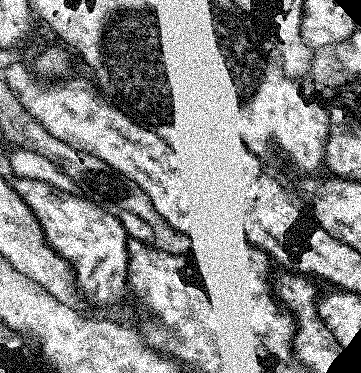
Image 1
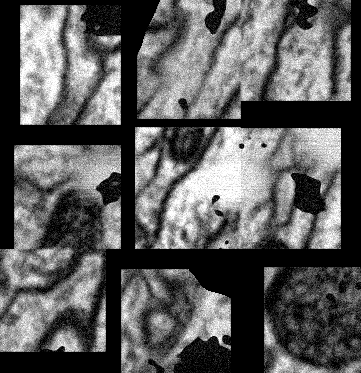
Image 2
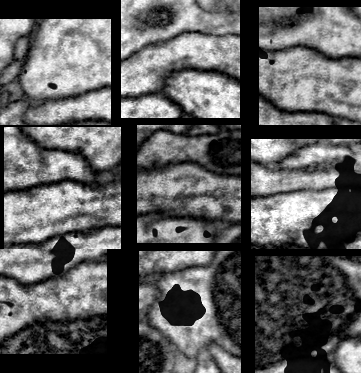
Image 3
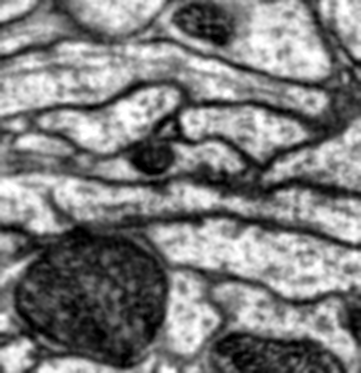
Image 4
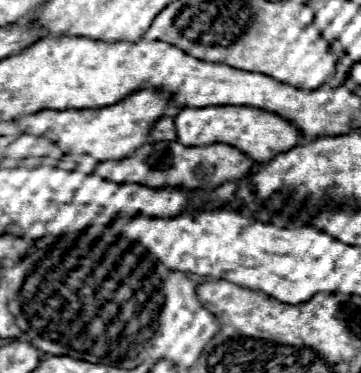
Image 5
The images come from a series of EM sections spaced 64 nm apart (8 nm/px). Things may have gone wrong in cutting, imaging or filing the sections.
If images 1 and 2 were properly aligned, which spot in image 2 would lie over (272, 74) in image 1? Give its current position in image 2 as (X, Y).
(322, 371)

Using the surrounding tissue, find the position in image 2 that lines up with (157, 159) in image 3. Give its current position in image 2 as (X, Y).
(157, 214)

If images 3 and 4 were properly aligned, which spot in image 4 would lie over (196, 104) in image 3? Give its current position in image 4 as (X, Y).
(163, 111)

